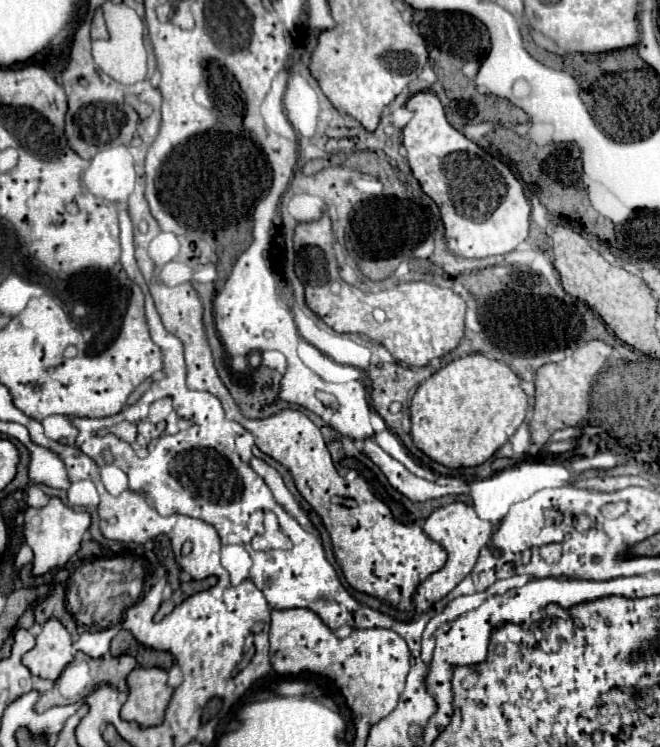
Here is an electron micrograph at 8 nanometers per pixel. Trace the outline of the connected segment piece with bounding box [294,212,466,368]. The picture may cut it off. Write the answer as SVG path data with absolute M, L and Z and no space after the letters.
M324 212L318 220L300 222L294 230L296 276L304 284L308 308L320 316L330 328L346 334L362 334L376 344L382 344L400 364L426 366L434 358L442 358L454 350L464 336L464 300L450 288L440 288L430 282L406 282L392 290L362 292L340 278L332 220Z

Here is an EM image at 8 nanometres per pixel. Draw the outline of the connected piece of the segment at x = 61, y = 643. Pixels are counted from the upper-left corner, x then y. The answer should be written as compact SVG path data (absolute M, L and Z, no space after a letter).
M48 620L36 638L34 650L22 658L22 664L26 664L32 676L58 680L70 660L74 660L70 634L60 624L60 620Z

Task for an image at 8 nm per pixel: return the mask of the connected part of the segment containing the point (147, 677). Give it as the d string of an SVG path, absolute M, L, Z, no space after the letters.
M134 668L128 674L128 702L122 706L122 720L146 728L160 726L172 696L166 680L168 674L160 668Z

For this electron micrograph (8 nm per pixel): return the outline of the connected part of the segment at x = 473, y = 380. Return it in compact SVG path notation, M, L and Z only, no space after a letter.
M470 354L452 360L416 390L410 406L410 434L416 448L434 462L446 468L472 468L484 464L512 438L526 410L528 396L520 388L520 378L506 364Z

